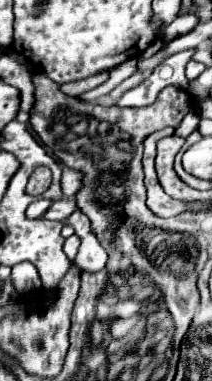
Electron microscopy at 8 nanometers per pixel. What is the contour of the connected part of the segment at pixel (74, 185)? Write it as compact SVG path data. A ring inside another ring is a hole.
M64 167L64 173L62 173L62 191L66 197L74 197L76 191L80 189L80 173Z

